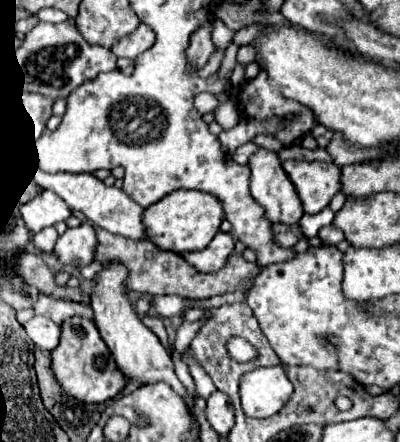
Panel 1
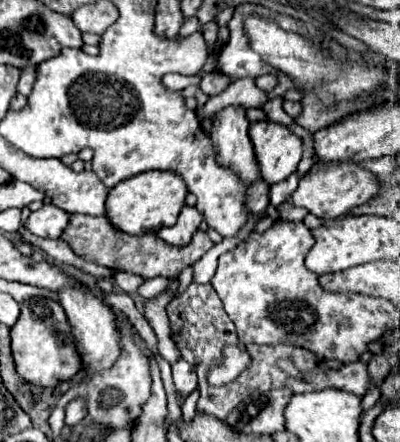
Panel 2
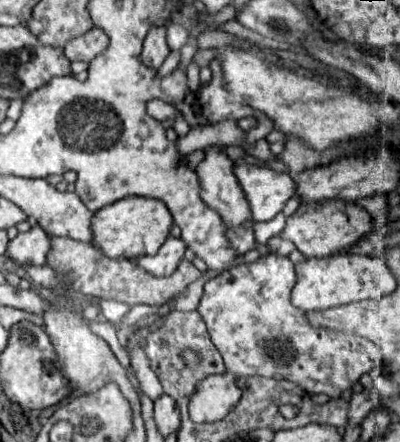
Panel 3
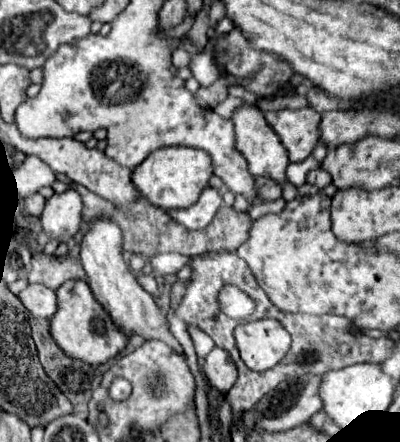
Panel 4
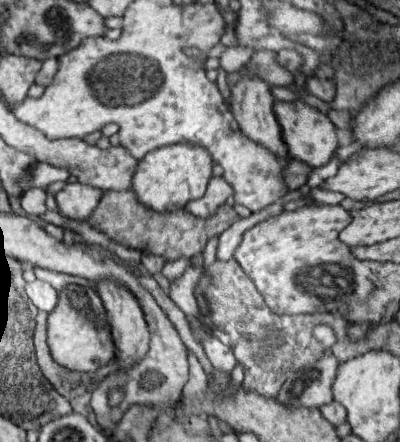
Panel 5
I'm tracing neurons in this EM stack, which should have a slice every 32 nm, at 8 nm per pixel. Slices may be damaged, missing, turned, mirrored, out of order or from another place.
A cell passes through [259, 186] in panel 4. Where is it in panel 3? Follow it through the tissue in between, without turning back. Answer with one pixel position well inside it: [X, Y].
[243, 239]

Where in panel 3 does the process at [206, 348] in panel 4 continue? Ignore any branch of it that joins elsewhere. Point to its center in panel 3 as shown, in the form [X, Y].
[150, 384]

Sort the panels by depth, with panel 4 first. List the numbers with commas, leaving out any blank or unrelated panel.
4, 1, 3, 2, 5

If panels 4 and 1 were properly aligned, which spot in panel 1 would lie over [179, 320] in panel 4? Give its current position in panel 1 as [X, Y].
[182, 363]

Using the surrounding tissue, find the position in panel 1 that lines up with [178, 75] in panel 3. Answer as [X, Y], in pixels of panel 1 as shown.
[225, 68]

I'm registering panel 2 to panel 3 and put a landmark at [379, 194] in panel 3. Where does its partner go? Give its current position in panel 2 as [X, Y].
[389, 157]

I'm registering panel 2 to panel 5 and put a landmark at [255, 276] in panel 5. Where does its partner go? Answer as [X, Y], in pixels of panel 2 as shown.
[228, 302]

